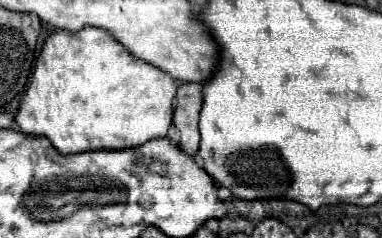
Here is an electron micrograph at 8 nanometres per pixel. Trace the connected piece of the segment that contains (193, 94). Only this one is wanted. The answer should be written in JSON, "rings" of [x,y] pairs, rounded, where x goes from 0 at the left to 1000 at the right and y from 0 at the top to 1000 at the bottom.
{"rings":[[[474,349],[458,399],[453,534],[474,559],[469,626],[510,651],[521,626],[521,466],[526,466],[526,349]]]}

